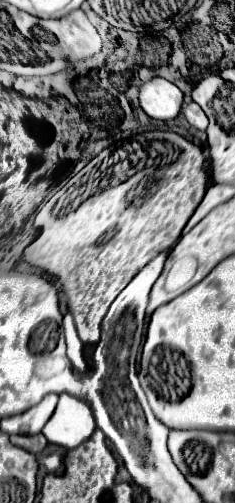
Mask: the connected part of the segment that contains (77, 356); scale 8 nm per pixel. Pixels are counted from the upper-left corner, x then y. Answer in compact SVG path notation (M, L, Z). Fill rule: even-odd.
M67 313L67 315L63 317L63 333L65 333L65 339L67 339L67 357L69 357L69 361L71 361L77 369L85 371L85 369L87 369L87 363L85 363L85 359L83 359L83 343L81 343L79 337L77 337L77 331L75 331L71 313Z

